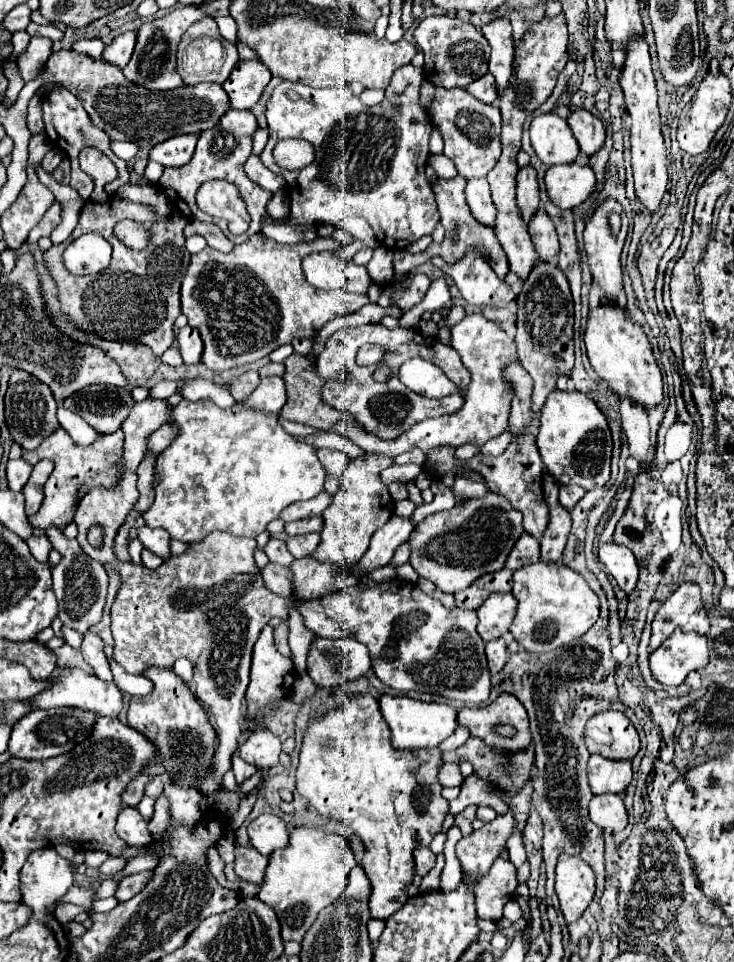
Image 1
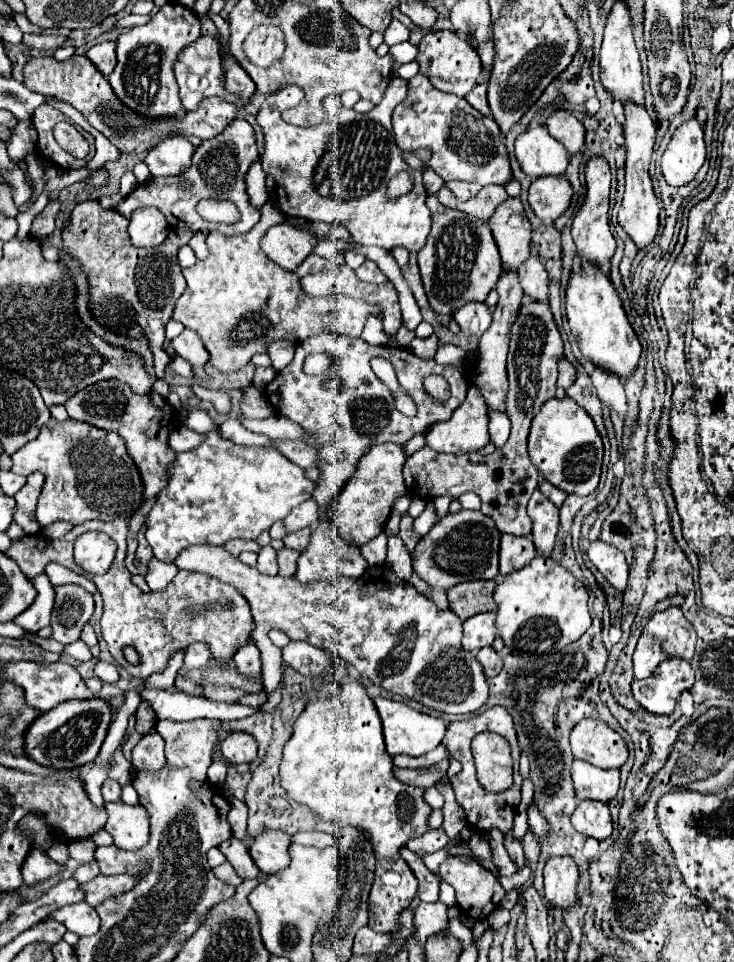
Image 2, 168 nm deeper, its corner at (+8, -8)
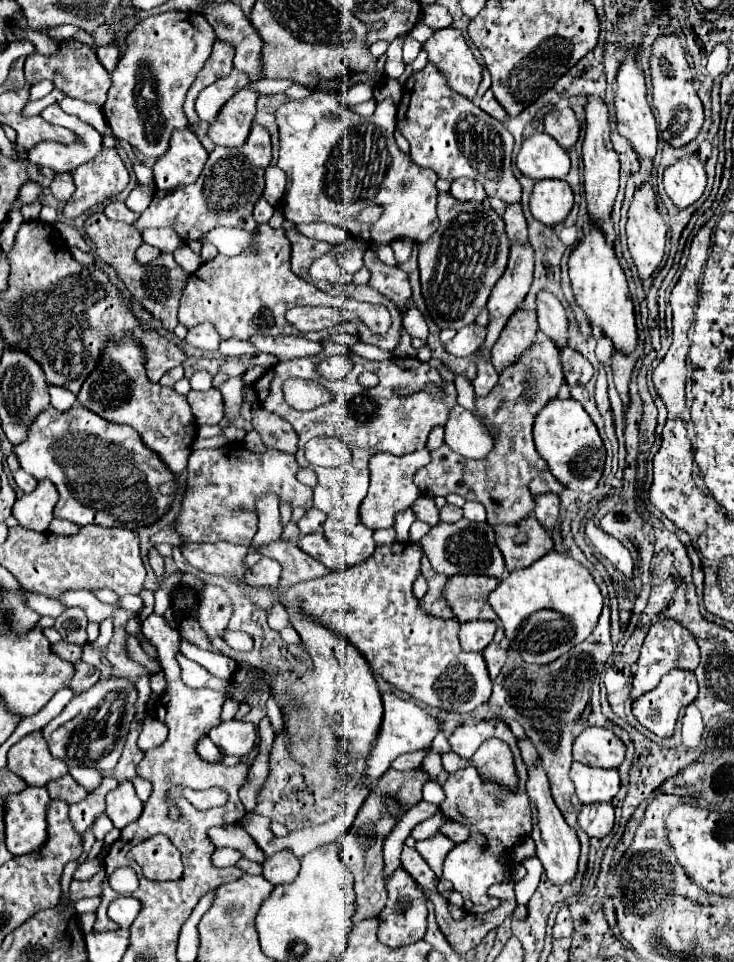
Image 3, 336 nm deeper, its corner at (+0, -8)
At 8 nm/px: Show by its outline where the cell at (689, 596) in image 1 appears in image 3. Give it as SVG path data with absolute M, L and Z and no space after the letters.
M666 618L652 624L646 634L640 658L636 662L636 672L634 672L634 682L632 682L632 700L642 696L644 692L656 688L660 678L664 674L668 674L670 668L694 670L698 666L698 660L700 660L700 648L690 630L682 628L682 624L678 624L676 620L666 620Z

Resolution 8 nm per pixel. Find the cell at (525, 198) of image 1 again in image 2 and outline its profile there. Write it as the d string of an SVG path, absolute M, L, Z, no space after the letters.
M508 198L506 202L502 202L494 214L488 220L490 230L494 232L494 240L498 244L500 256L502 256L502 268L504 272L516 272L520 268L520 264L524 264L530 256L530 222L524 216L524 206L520 202L520 198Z

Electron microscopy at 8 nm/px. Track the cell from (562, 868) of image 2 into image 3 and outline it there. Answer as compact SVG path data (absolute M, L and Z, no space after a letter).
M538 764L536 768L528 768L528 796L530 796L530 806L534 810L534 828L530 838L536 844L536 856L540 858L544 872L548 876L550 882L554 884L564 884L564 882L572 882L578 874L578 854L580 854L580 842L576 832L566 824L564 816L560 814L560 810L556 808L552 794L550 794L550 786L548 786L548 778L546 772L542 770L542 766Z

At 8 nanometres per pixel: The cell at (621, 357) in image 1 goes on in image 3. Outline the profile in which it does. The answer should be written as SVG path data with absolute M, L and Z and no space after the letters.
M588 226L584 238L570 254L570 282L574 290L574 298L584 312L584 318L602 330L604 336L608 336L616 350L620 352L634 352L638 346L638 330L634 322L634 306L628 292L626 276L620 268L620 262L614 254L614 250L606 244L604 234L598 226Z

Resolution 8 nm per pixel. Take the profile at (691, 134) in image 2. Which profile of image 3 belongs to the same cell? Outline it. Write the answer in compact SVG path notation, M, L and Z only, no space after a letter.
M686 154L664 170L664 190L678 208L694 204L706 186L706 160L698 154Z

